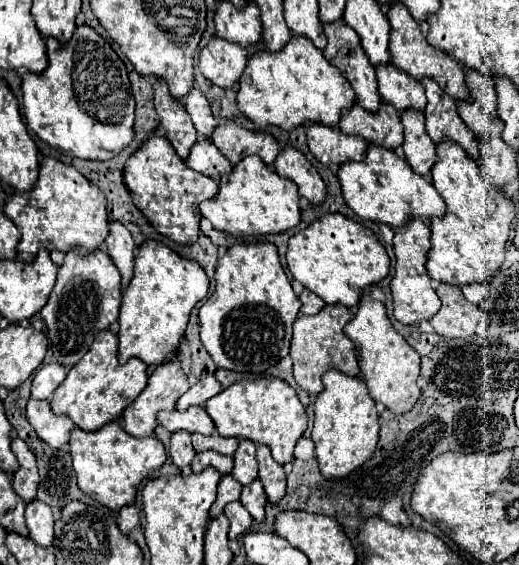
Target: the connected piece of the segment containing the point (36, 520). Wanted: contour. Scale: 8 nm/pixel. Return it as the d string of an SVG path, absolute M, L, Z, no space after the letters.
M31 500L25 506L25 522L29 528L29 538L39 546L51 546L53 540L53 512L47 504L39 500Z

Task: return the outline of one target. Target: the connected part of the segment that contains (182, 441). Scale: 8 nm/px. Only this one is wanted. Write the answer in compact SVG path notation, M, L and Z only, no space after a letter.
M181 430L173 432L171 434L171 444L169 444L169 454L171 454L177 468L189 466L189 462L195 456L195 450L191 446L191 434L181 432Z

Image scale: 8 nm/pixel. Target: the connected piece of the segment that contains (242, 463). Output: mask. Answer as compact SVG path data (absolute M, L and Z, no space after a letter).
M243 438L243 440L239 440L239 448L237 448L235 456L233 456L233 458L235 458L235 466L233 466L233 472L231 472L231 474L233 474L233 478L239 480L243 486L257 478L255 450L257 450L257 446L255 446L251 440Z

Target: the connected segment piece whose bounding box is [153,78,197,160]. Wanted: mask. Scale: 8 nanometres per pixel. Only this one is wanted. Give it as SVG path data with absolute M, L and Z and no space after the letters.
M155 78L155 110L159 114L161 128L165 130L165 136L171 140L177 154L185 160L189 156L191 146L197 140L195 124L191 122L191 116L187 114L185 106L171 96L167 82L163 78Z

